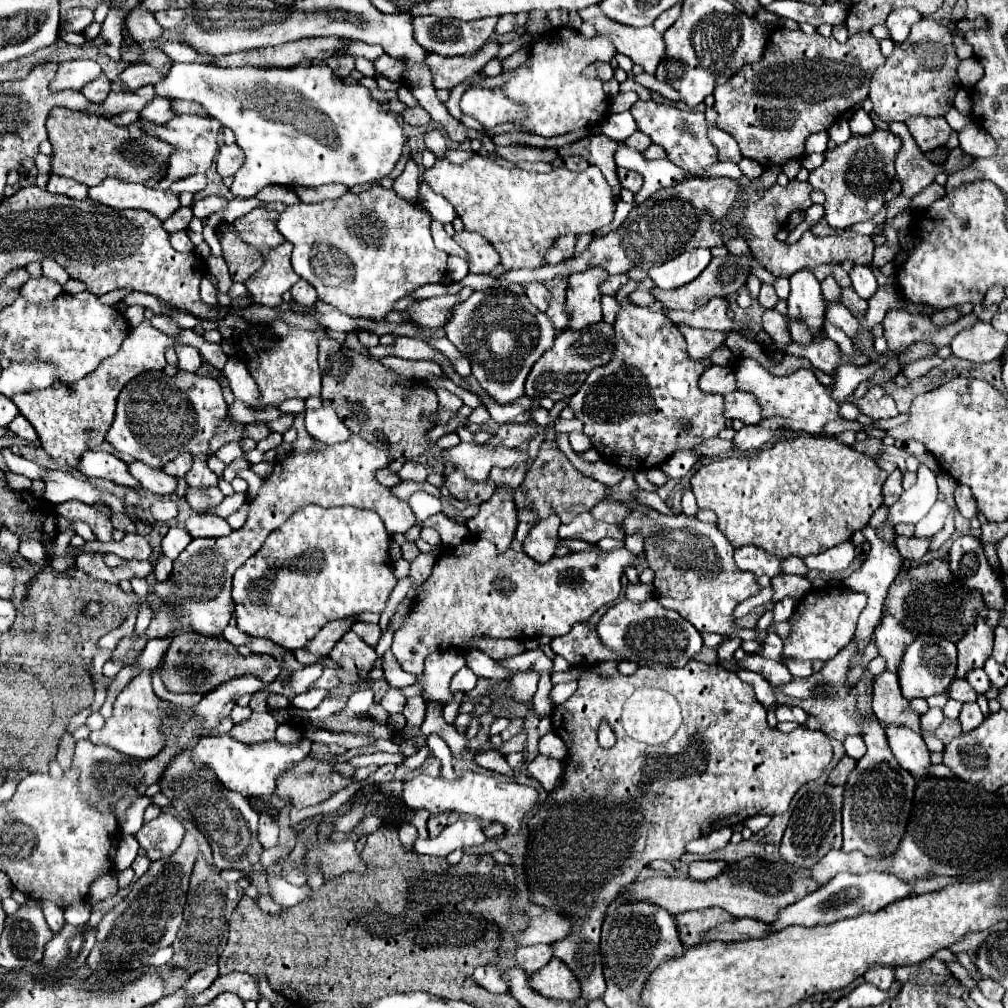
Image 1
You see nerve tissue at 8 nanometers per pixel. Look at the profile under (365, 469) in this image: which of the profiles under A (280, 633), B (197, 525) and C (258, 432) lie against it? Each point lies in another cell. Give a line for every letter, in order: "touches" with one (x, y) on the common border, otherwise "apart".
A: touches (287, 519)
B: touches (213, 537)
C: apart

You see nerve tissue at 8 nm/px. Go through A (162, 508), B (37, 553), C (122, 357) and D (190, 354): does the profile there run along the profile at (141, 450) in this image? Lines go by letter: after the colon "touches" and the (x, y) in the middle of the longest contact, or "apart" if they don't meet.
A: apart
B: apart
C: touches (121, 390)
D: touches (186, 371)

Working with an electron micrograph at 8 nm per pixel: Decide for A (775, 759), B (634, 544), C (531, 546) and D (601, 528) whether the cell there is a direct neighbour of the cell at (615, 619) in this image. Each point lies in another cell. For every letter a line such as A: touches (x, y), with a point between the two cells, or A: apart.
A: touches (666, 669)
B: apart
C: apart
D: apart

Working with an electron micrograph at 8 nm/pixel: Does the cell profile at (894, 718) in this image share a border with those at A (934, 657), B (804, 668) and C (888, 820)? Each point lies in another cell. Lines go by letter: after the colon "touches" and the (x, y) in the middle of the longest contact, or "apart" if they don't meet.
A: touches (900, 688)
B: apart
C: touches (878, 721)

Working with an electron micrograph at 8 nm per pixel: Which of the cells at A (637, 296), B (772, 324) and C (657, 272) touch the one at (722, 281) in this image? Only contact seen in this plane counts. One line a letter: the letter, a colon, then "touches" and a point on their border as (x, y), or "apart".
A: touches (650, 293)
B: apart
C: touches (685, 284)

